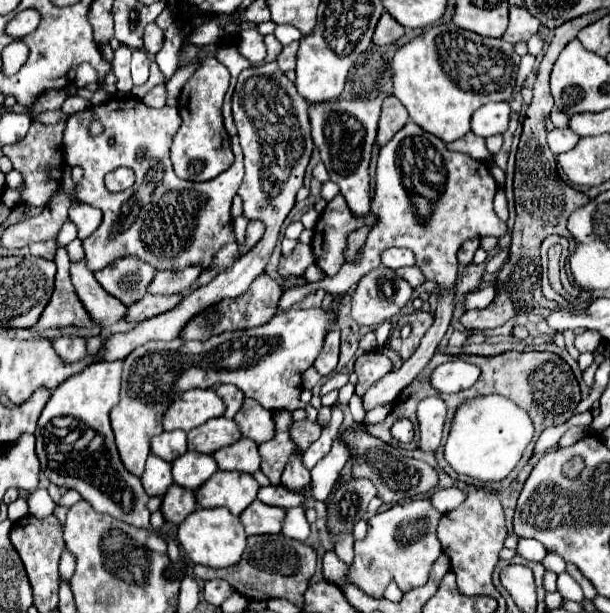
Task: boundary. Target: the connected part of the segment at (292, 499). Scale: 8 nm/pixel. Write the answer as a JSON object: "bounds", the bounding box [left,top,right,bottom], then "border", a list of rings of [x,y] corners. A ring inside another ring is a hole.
{"bounds":[258,484,306,508],"border":[[[270,484],[266,488],[260,488],[258,500],[271,506],[292,508],[292,506],[302,506],[306,496],[304,494],[290,494],[284,486],[272,486]]]}

